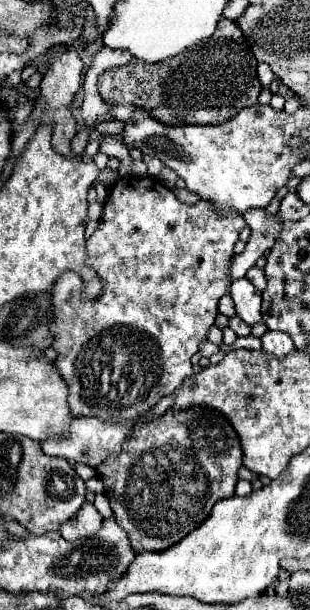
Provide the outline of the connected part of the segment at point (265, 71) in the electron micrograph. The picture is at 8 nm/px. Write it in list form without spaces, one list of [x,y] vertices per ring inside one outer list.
[[[259,63],[257,75],[259,75],[259,81],[261,81],[261,85],[263,85],[265,89],[267,89],[267,87],[271,85],[271,81],[275,79],[275,75],[273,75],[273,71],[271,71],[271,67],[269,67],[267,63]]]

